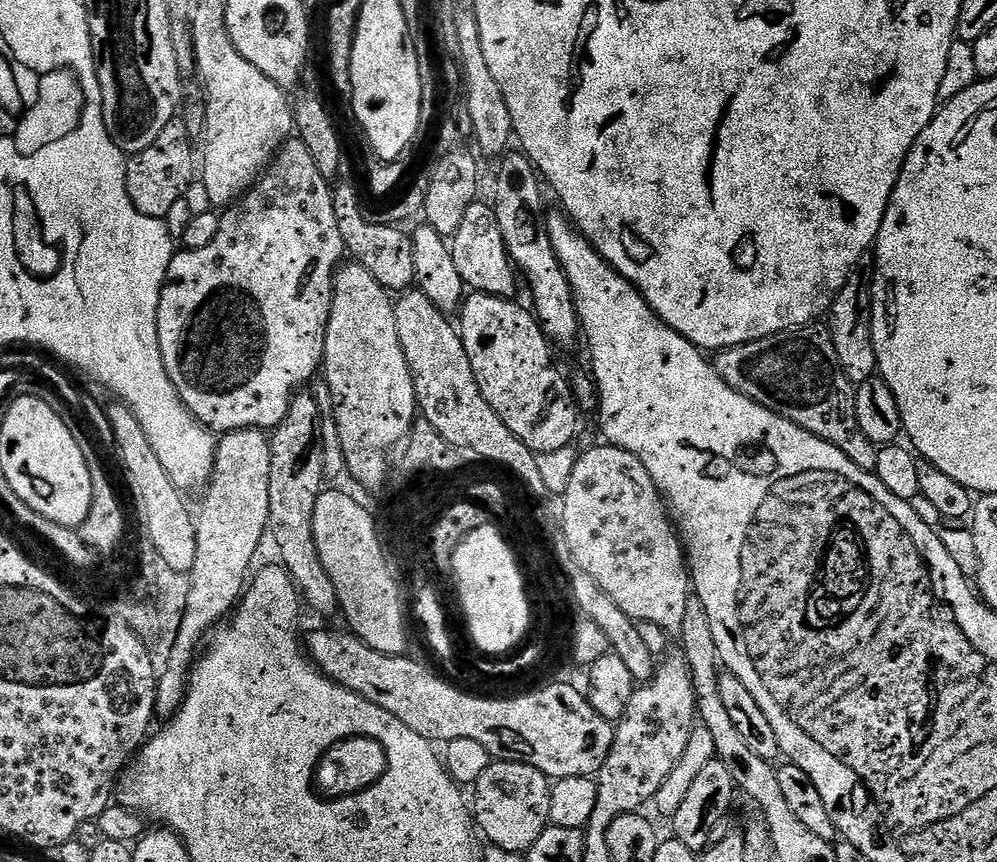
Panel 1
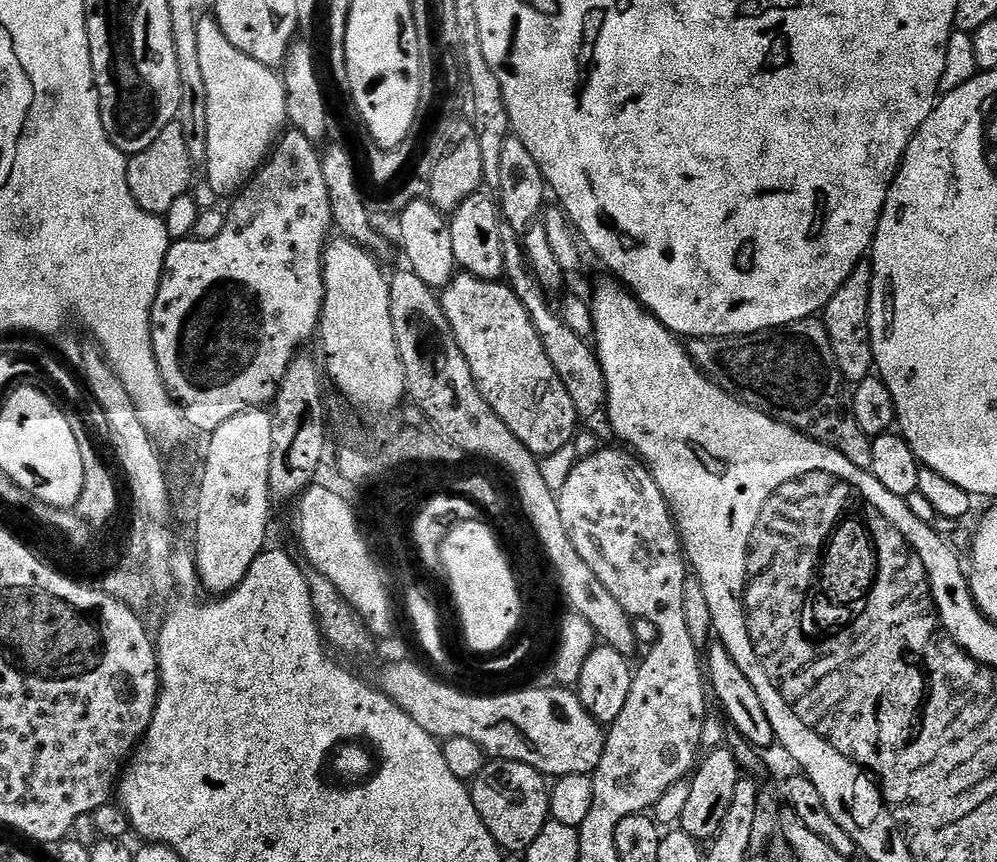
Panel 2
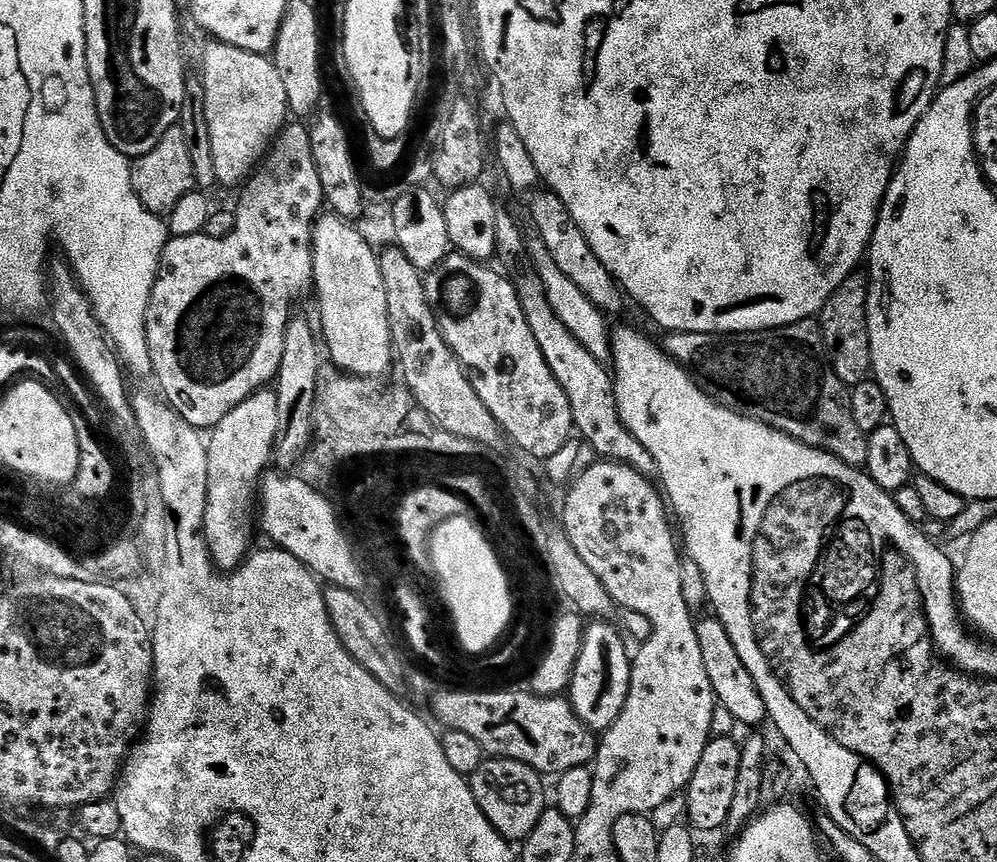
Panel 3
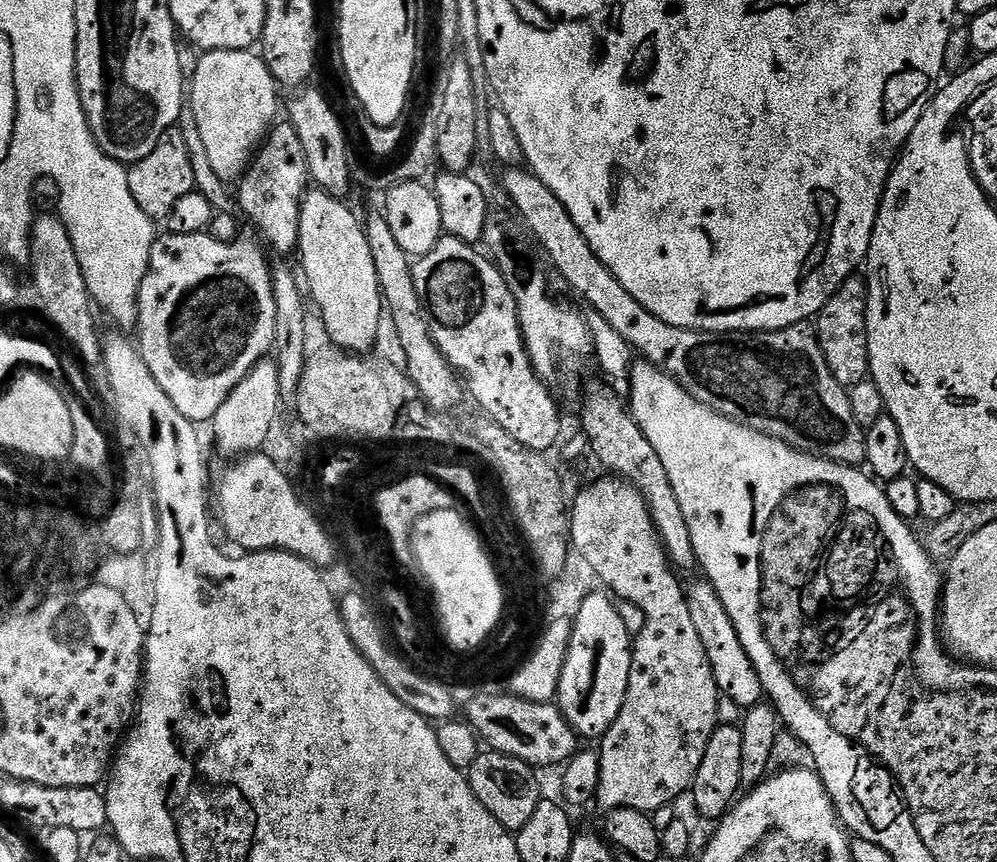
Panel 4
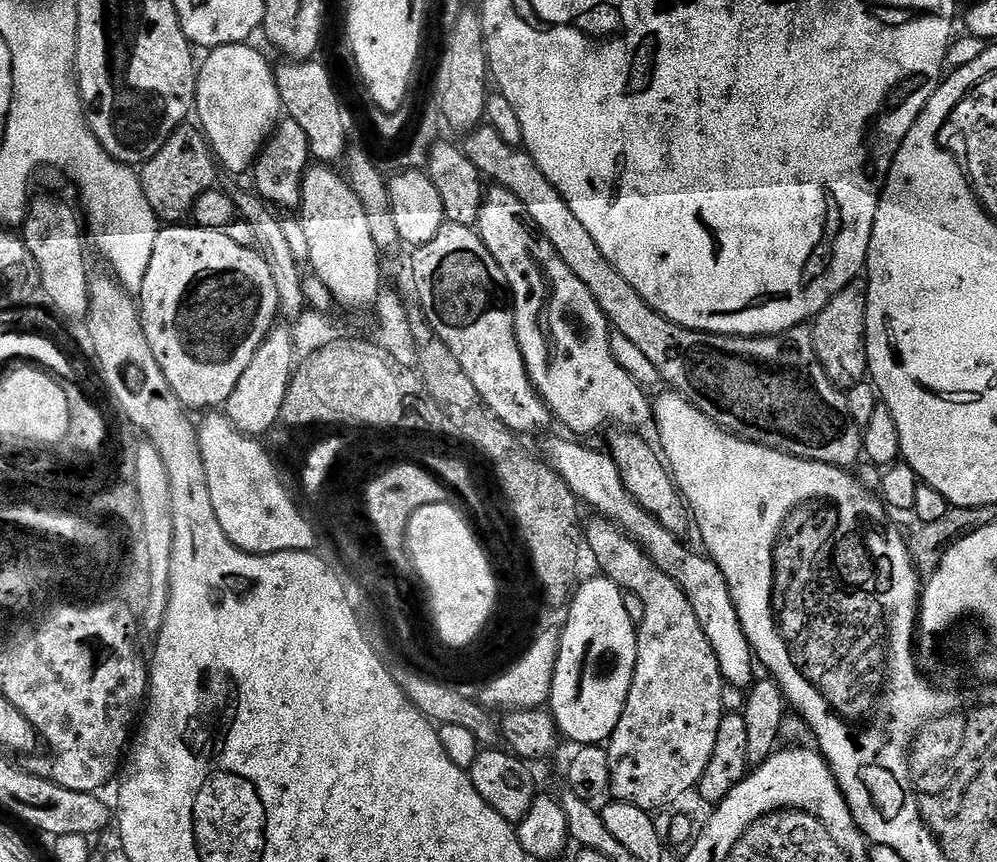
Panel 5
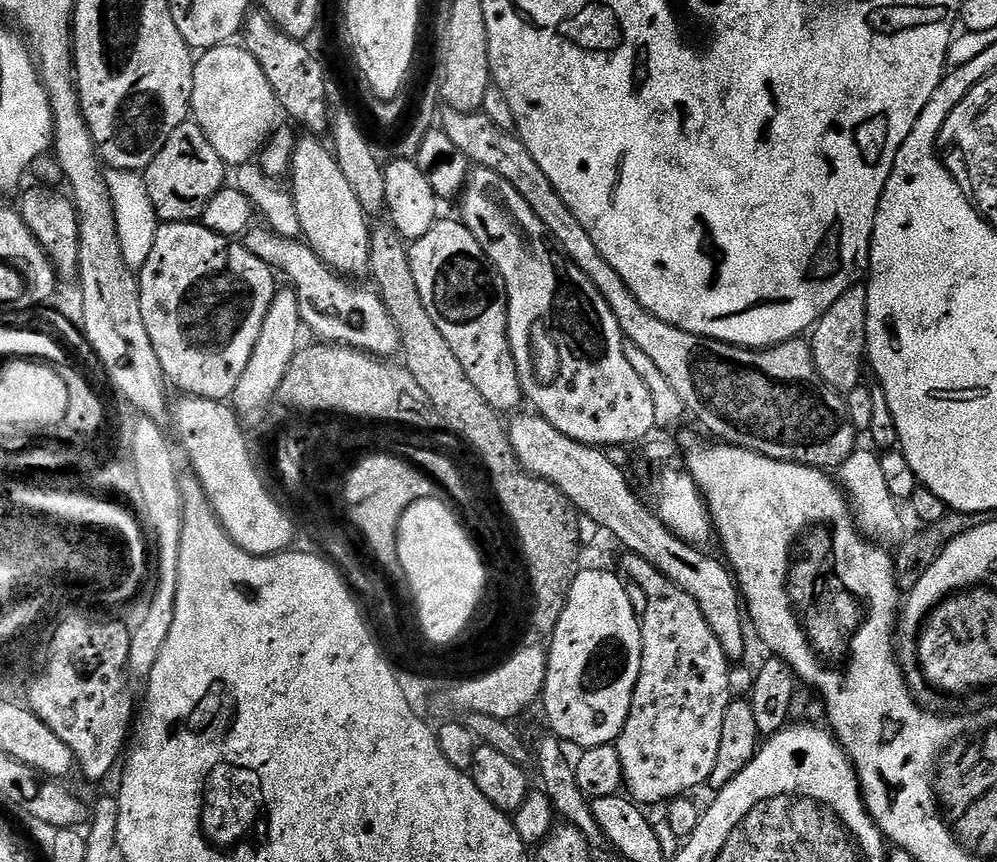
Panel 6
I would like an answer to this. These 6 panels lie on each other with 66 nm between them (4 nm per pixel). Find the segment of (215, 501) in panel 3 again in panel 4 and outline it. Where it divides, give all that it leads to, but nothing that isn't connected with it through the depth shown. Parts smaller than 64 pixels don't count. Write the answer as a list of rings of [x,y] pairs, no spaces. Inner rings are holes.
[[[261,362],[252,368],[250,374],[242,380],[222,402],[214,421],[216,427],[216,444],[231,458],[243,458],[256,454],[273,439],[272,427],[276,424],[276,415],[280,412],[282,397],[280,395],[279,363]]]

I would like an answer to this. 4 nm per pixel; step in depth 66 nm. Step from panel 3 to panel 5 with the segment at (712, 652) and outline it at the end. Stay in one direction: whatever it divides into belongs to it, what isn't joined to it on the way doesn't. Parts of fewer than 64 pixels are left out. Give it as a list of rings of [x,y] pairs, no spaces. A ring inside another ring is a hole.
[[[568,439],[572,440],[545,442],[543,455],[547,463],[563,478],[566,486],[570,486],[581,505],[588,507],[589,504],[596,514],[615,524],[620,531],[627,532],[652,559],[654,566],[658,566],[658,570],[662,570],[662,574],[669,576],[680,587],[682,594],[686,594],[690,606],[694,606],[698,626],[702,626],[702,634],[706,634],[706,642],[714,646],[714,656],[718,658],[718,670],[722,670],[725,685],[745,690],[751,688],[758,676],[758,661],[742,630],[742,622],[738,622],[738,610],[734,610],[734,598],[730,598],[730,586],[726,586],[722,570],[718,570],[711,556],[699,551],[691,552],[683,539],[670,534],[658,518],[638,504],[628,493],[622,474],[618,474],[618,468],[607,451],[595,452],[579,439]]]

